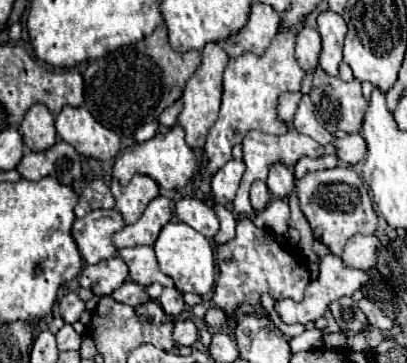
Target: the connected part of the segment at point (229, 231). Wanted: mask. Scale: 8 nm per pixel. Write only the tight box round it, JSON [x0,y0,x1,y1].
[206,199,236,245]

